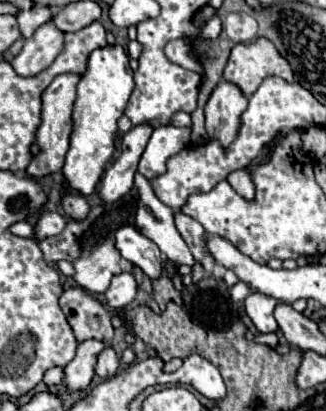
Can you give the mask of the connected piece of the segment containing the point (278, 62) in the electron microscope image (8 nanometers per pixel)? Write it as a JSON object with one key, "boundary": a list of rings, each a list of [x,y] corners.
{"boundary":[[[267,39],[235,45],[223,69],[223,79],[237,85],[245,97],[251,97],[261,81],[271,75],[293,81],[291,65],[277,53],[273,43]]]}

